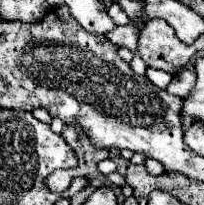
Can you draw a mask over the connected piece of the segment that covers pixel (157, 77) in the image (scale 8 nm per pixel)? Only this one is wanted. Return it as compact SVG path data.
M147 69L147 79L153 83L153 85L157 85L159 89L167 89L167 85L171 83L171 79L173 79L173 75L171 73L167 73L167 71L159 71L159 69Z

